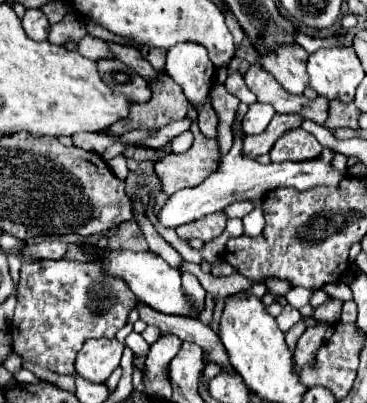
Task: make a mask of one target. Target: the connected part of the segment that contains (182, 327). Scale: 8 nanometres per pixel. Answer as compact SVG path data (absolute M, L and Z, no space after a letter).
M141 302L135 304L135 310L139 312L139 318L141 318L145 324L153 324L153 326L157 326L163 334L173 332L173 334L179 336L181 340L189 340L189 342L197 344L197 346L209 356L209 362L219 364L225 372L235 372L233 366L229 364L229 356L227 356L227 350L223 348L223 342L221 342L219 336L217 336L209 326L205 326L199 318L163 314L163 312L157 312L157 310L153 310L151 306L141 304Z

